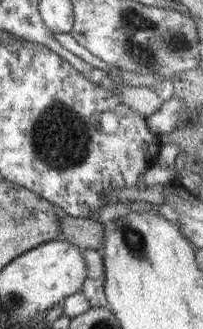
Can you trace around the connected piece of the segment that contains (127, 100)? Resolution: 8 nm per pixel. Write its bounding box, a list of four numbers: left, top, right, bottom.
[112,85,165,118]

